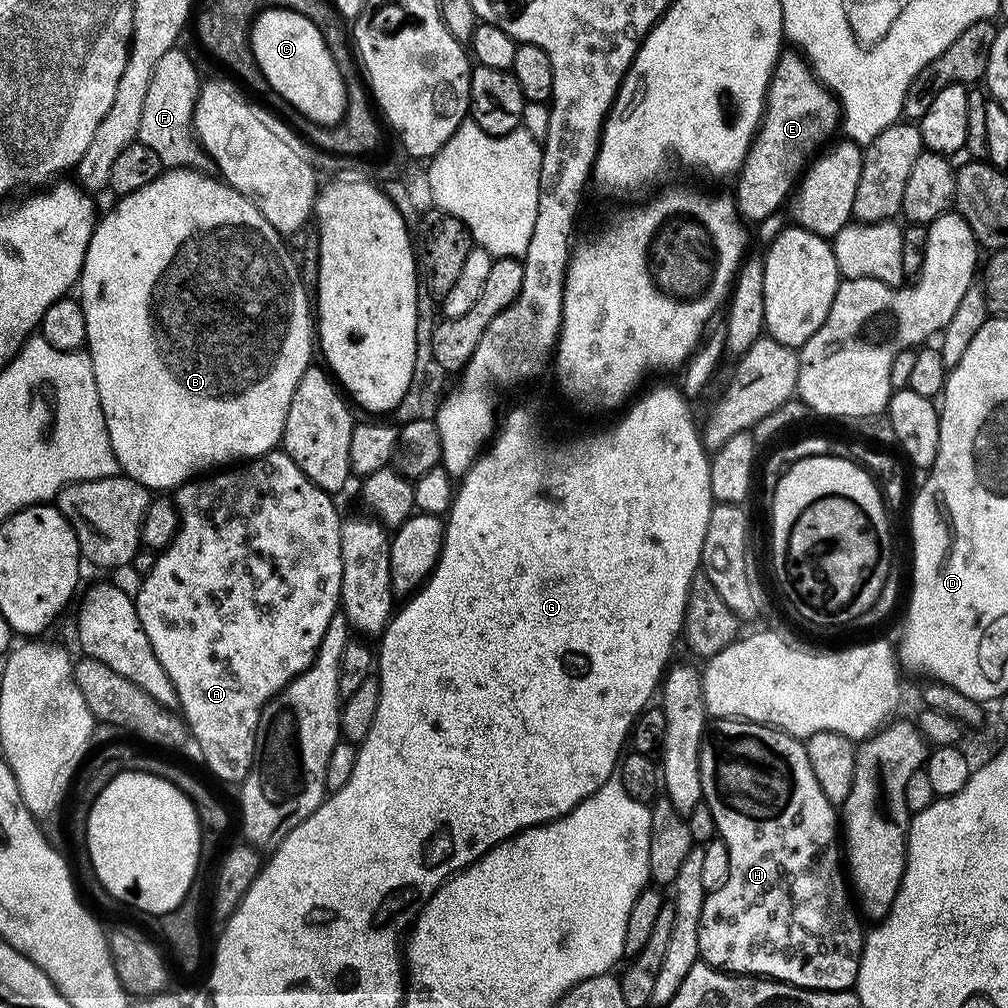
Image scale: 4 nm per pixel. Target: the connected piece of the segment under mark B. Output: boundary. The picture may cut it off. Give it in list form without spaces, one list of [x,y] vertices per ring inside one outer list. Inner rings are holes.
[[[192,167],[169,168],[161,172],[158,178],[154,178],[154,182],[150,182],[150,186],[142,186],[142,190],[134,190],[134,194],[126,194],[119,197],[115,203],[116,205],[105,216],[103,213],[99,217],[96,229],[92,231],[84,265],[80,271],[78,281],[78,292],[80,288],[80,293],[78,293],[78,299],[86,318],[86,334],[88,335],[86,351],[94,366],[94,378],[98,382],[98,398],[102,402],[102,414],[106,418],[106,430],[110,438],[110,446],[112,447],[112,453],[116,455],[120,463],[120,472],[129,476],[132,480],[137,480],[141,486],[149,490],[155,490],[155,488],[160,488],[156,490],[168,490],[164,488],[175,490],[180,485],[187,484],[189,480],[207,473],[209,470],[216,470],[221,466],[231,465],[233,462],[255,460],[256,457],[264,456],[268,452],[273,451],[284,439],[286,414],[290,410],[290,402],[294,398],[294,390],[298,386],[298,378],[302,378],[302,374],[313,363],[312,348],[314,352],[314,312],[310,307],[310,292],[309,289],[308,292],[304,289],[304,280],[300,277],[299,270],[296,269],[296,260],[288,253],[288,248],[284,245],[285,237],[281,233],[276,232],[274,226],[270,226],[270,222],[266,222],[266,218],[262,218],[262,214],[242,193],[234,190],[229,184],[224,183],[223,179],[217,178],[215,175],[196,171]]]

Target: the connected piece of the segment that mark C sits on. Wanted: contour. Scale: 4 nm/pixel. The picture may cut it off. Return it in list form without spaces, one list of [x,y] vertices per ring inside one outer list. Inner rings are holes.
[[[266,8],[252,21],[250,33],[252,56],[260,67],[260,75],[269,89],[273,88],[299,115],[306,117],[316,126],[333,126],[345,119],[348,111],[348,90],[344,73],[336,65],[333,49],[328,47],[324,33],[297,12],[285,8]]]

